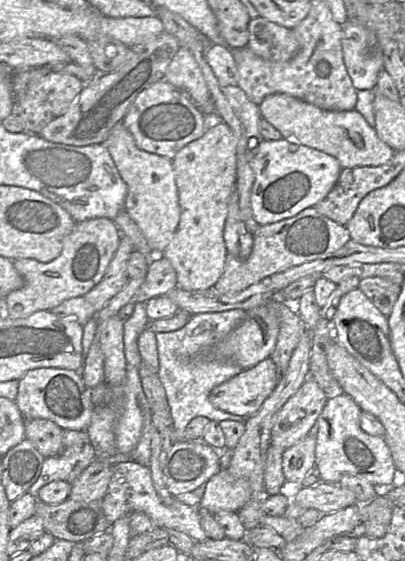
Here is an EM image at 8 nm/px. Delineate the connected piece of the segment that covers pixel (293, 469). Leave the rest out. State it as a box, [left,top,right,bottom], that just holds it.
[279,434,316,494]

